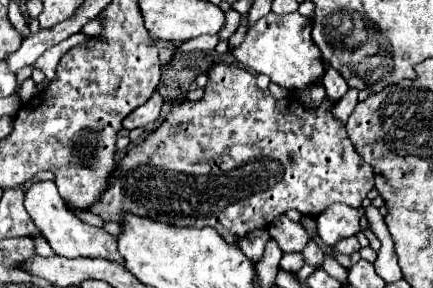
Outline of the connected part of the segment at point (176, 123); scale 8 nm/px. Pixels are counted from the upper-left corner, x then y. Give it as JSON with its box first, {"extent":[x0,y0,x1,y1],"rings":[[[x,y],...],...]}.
{"extent":[88,64,374,244],"rings":[[[214,64],[208,70],[204,96],[198,102],[176,104],[158,130],[132,146],[110,176],[106,192],[88,212],[114,222],[124,214],[136,214],[174,226],[212,226],[226,242],[236,244],[248,232],[268,228],[274,218],[292,208],[304,216],[318,216],[334,202],[362,208],[362,200],[374,188],[374,174],[358,156],[332,108],[334,102],[328,98],[318,108],[306,108],[298,98],[276,100],[270,90],[256,86],[256,76],[246,68]]]}

